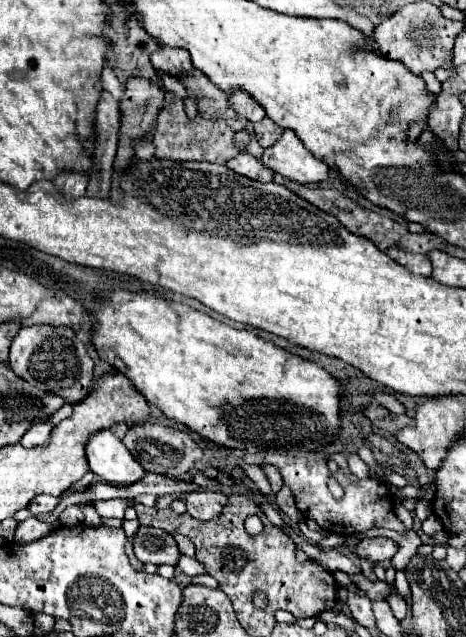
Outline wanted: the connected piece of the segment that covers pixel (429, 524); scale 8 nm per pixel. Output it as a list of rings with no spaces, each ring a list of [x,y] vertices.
[[[435,514],[430,516],[422,522],[422,531],[427,535],[434,535],[437,531],[442,530],[443,525]]]

